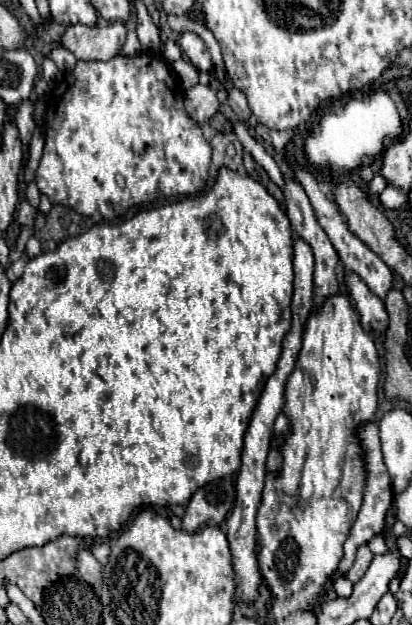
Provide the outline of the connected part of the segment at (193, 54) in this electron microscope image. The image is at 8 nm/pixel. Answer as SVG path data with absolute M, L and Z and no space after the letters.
M186 31L180 35L180 47L184 51L184 55L192 61L192 65L198 71L210 71L212 69L212 59L210 59L210 51L206 47L206 43L192 31Z

